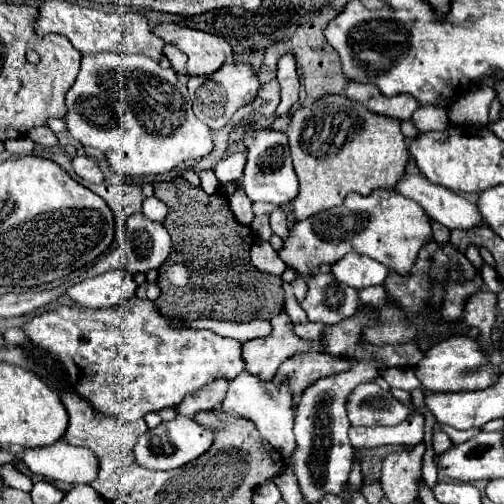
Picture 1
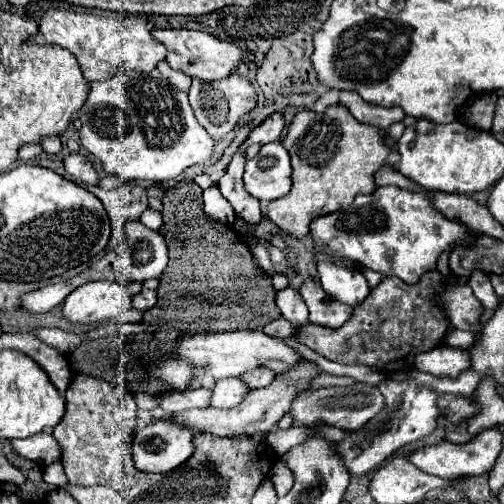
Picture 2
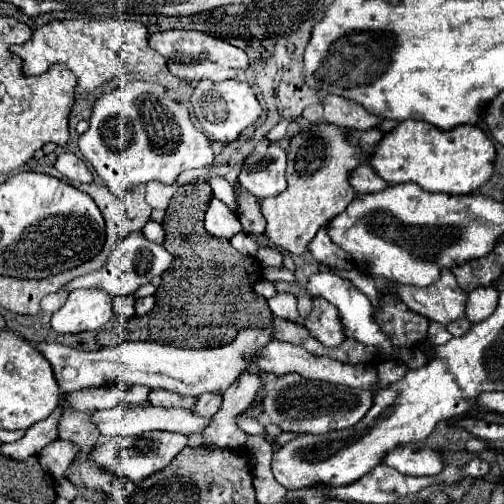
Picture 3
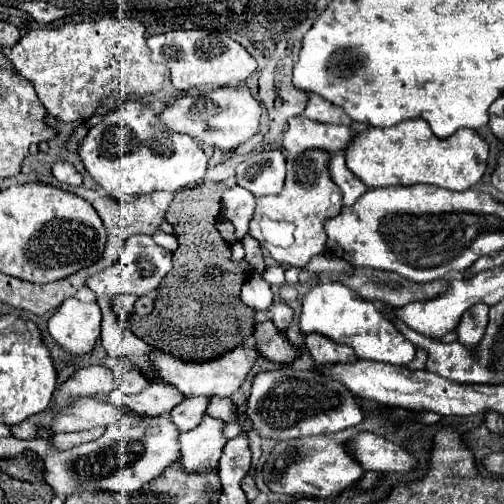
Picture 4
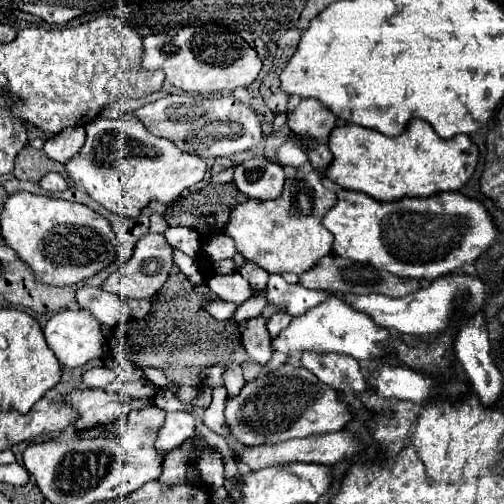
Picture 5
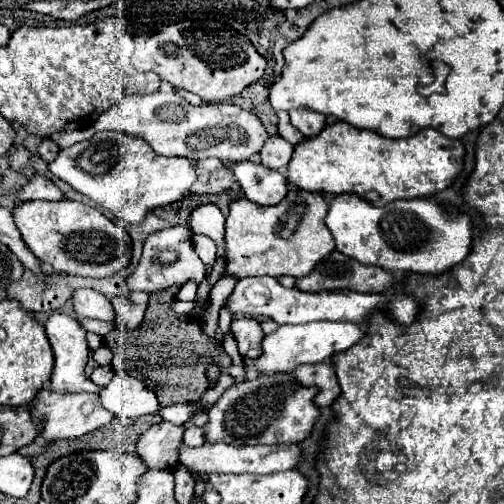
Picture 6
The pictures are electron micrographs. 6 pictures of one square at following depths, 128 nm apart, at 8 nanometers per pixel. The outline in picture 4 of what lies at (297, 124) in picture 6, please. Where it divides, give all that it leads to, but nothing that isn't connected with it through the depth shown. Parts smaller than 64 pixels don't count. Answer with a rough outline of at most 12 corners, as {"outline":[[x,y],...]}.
{"outline":[[310,96],[304,116],[318,122],[352,126],[352,118],[322,96]]}

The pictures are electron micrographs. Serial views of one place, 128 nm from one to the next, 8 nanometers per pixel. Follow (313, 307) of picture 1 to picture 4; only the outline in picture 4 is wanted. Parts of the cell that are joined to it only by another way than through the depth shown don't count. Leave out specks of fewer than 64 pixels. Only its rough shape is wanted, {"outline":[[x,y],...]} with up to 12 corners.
{"outline":[[306,334],[306,350],[316,366],[352,362],[356,354],[326,336]]}

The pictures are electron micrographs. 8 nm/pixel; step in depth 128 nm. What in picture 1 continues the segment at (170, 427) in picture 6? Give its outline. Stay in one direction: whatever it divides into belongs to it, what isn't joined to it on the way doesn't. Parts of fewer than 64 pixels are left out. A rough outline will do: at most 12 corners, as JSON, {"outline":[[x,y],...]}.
{"outline":[[242,370],[224,412],[252,420],[292,466],[294,396]]}

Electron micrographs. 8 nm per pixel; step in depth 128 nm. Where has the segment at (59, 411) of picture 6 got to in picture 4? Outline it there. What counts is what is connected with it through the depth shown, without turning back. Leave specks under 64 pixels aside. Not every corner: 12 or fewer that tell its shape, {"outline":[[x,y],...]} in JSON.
{"outline":[[148,384],[140,394],[120,388],[108,402],[144,412],[170,414],[184,396],[174,386]]}

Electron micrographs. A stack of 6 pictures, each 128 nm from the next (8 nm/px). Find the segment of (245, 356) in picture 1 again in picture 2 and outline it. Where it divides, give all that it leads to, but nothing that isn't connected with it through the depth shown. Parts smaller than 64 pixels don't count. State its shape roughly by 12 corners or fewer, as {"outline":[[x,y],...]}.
{"outline":[[260,366],[240,378],[250,390],[268,386],[274,380],[270,368]]}

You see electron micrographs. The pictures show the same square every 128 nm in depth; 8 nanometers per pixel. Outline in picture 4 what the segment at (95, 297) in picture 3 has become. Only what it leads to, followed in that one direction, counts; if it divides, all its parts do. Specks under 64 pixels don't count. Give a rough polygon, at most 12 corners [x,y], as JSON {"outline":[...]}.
{"outline":[[68,298],[48,332],[70,354],[100,338],[98,302]]}

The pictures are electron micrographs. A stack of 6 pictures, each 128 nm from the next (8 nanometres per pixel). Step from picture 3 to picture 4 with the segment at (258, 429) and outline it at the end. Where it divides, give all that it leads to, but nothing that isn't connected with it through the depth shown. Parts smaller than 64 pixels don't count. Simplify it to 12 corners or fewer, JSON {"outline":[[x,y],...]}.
{"outline":[[212,396],[206,413],[225,422],[238,422],[230,398]]}

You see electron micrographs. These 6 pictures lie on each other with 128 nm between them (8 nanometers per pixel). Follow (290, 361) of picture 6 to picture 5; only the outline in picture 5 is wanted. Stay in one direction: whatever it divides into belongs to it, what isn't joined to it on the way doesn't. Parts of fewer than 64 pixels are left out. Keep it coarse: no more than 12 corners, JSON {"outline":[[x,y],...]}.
{"outline":[[340,296],[296,316],[272,348],[396,358],[388,328]]}

